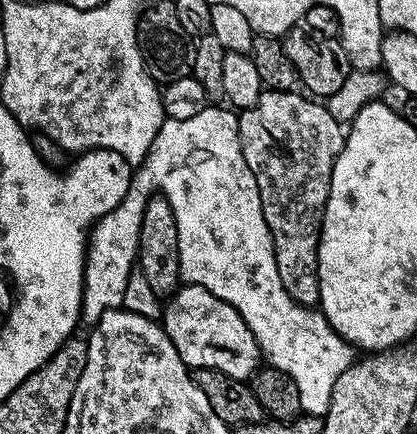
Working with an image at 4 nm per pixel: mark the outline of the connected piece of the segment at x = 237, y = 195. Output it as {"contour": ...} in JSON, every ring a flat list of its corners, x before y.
{"contour":[[209,104,197,116,188,117,187,120,166,117,165,122,159,128,159,132,151,144,149,155,147,155,145,161,140,166,136,167,133,181,137,184,137,190,153,190,160,197,166,198,175,212,177,243,179,244,179,256,181,257,181,278,186,283,207,288,207,292,219,296,219,300,223,300,235,307,243,316,245,323,249,325,250,335,254,339,259,338,259,346,268,360,266,363,272,369,277,369,282,374,288,375,293,383,295,383,297,391,300,393,302,411,310,417,323,418,329,410,331,392,334,391,335,380,339,378,348,366,352,366,356,361,356,349,335,333,324,313,320,310,313,311,310,307,301,306,295,300,291,300,291,296,287,296,287,288,283,288,283,280,279,280,279,268,275,268,273,237,267,228,267,220,263,220,263,204,259,200,259,184,255,184,255,172,251,172,251,168,247,168,247,160,243,160,243,148,241,147,241,137,239,136,239,124,237,123,238,115,224,105,221,105,222,107,217,105,221,104]]}

